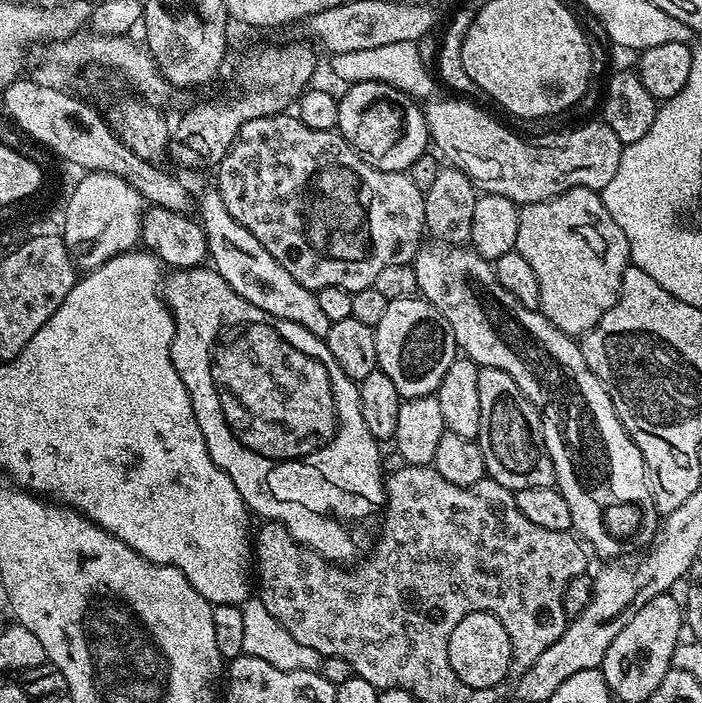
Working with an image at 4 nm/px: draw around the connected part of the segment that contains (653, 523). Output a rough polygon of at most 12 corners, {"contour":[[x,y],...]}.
{"contour":[[421,243],[419,295],[463,355],[540,409],[575,535],[612,556],[608,504],[648,467],[579,343],[475,248]]}

